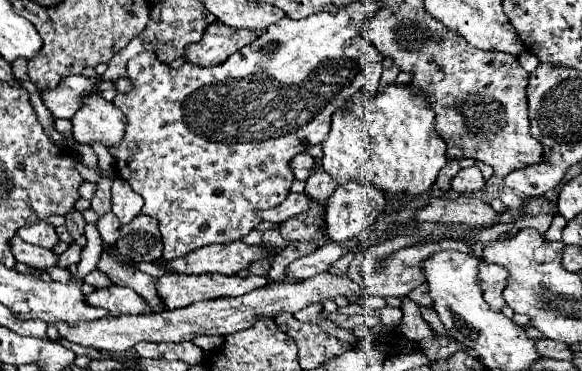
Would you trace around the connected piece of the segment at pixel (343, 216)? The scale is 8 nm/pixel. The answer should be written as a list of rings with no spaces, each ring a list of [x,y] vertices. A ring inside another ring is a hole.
[[[357,182],[339,186],[333,198],[329,198],[329,210],[325,210],[329,238],[333,238],[333,242],[357,238],[377,220],[381,206],[385,206],[385,196],[379,190],[357,186]]]

